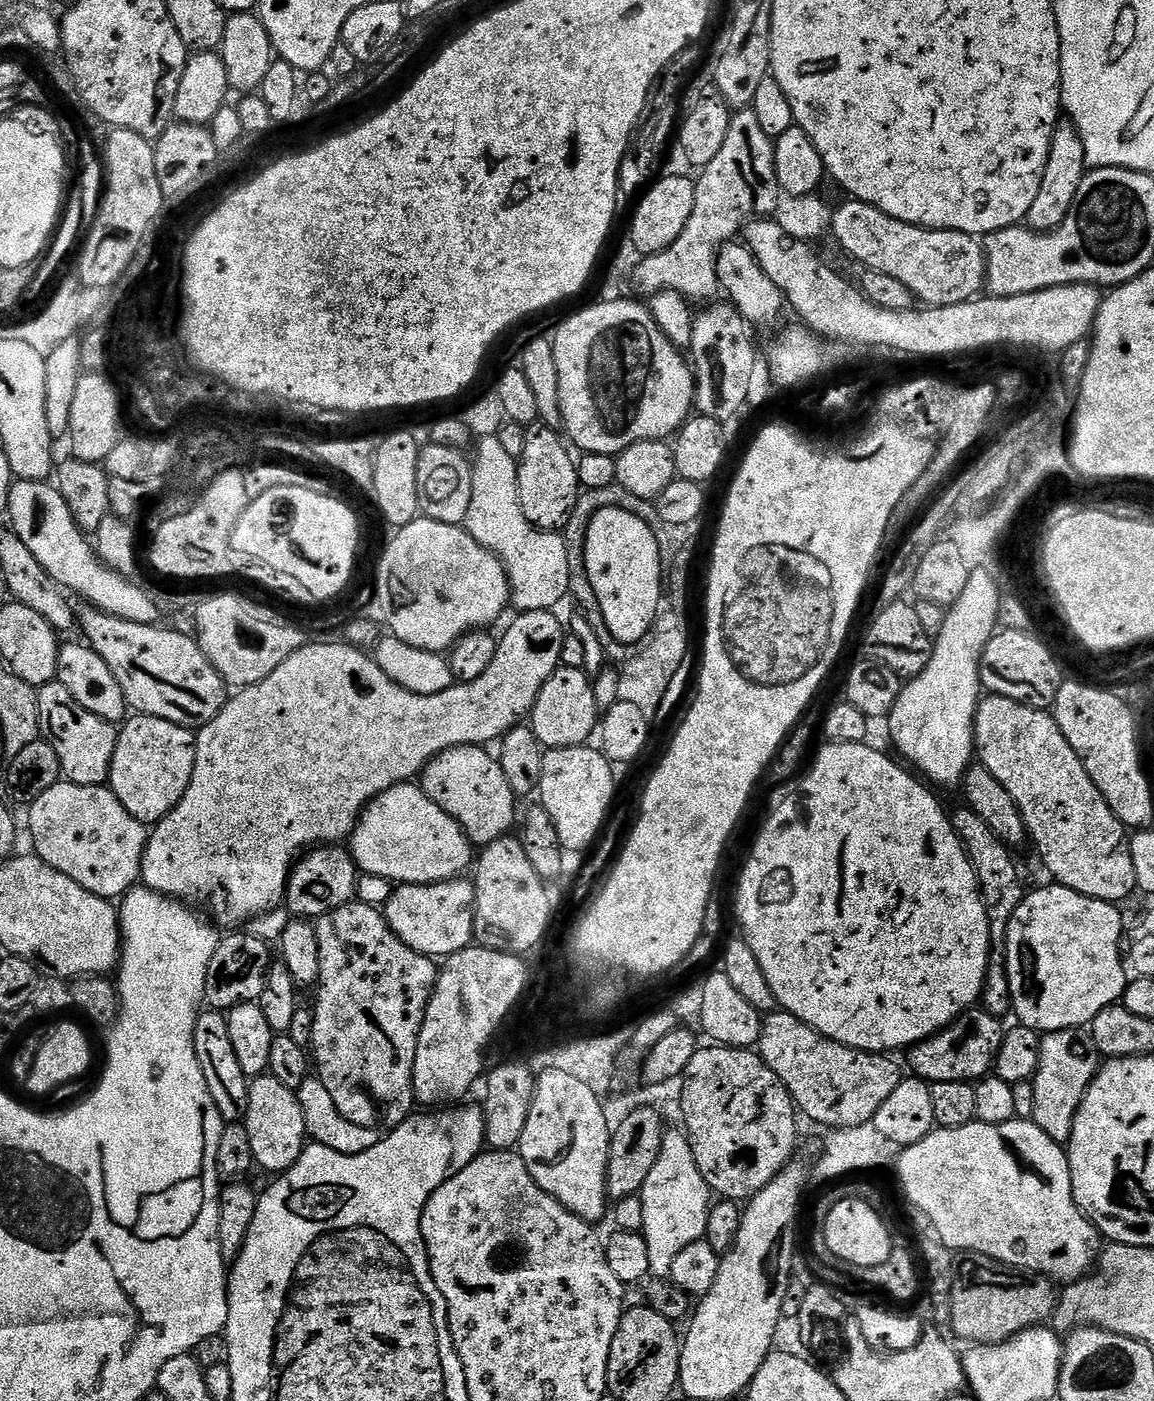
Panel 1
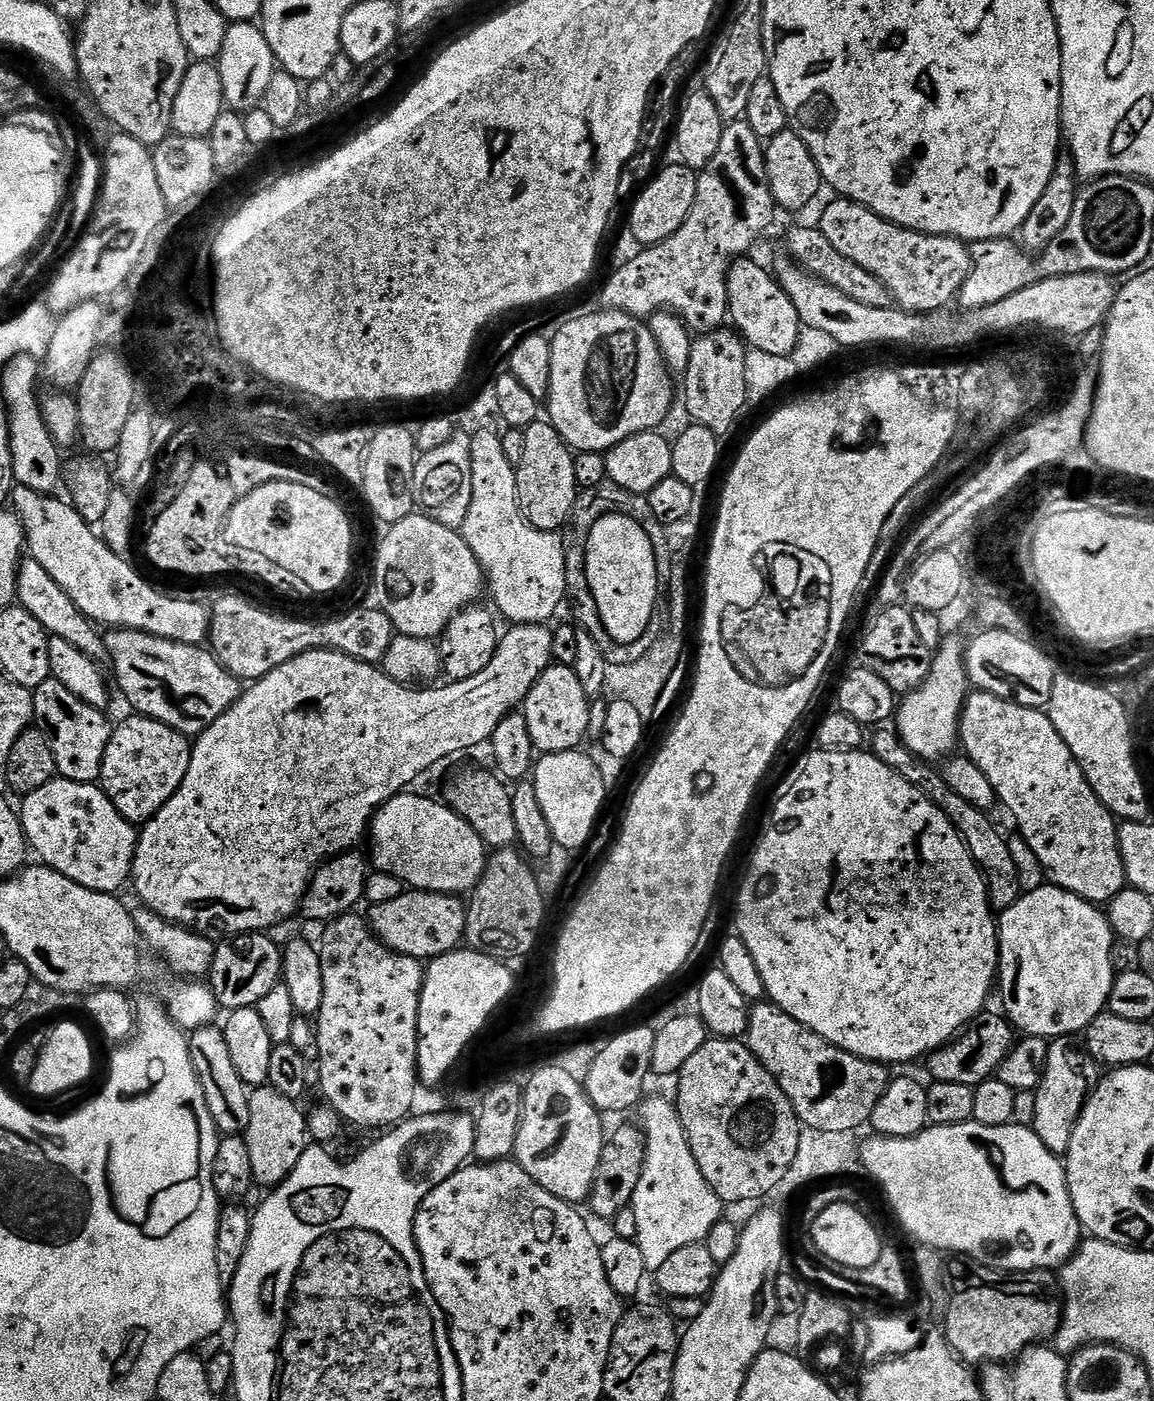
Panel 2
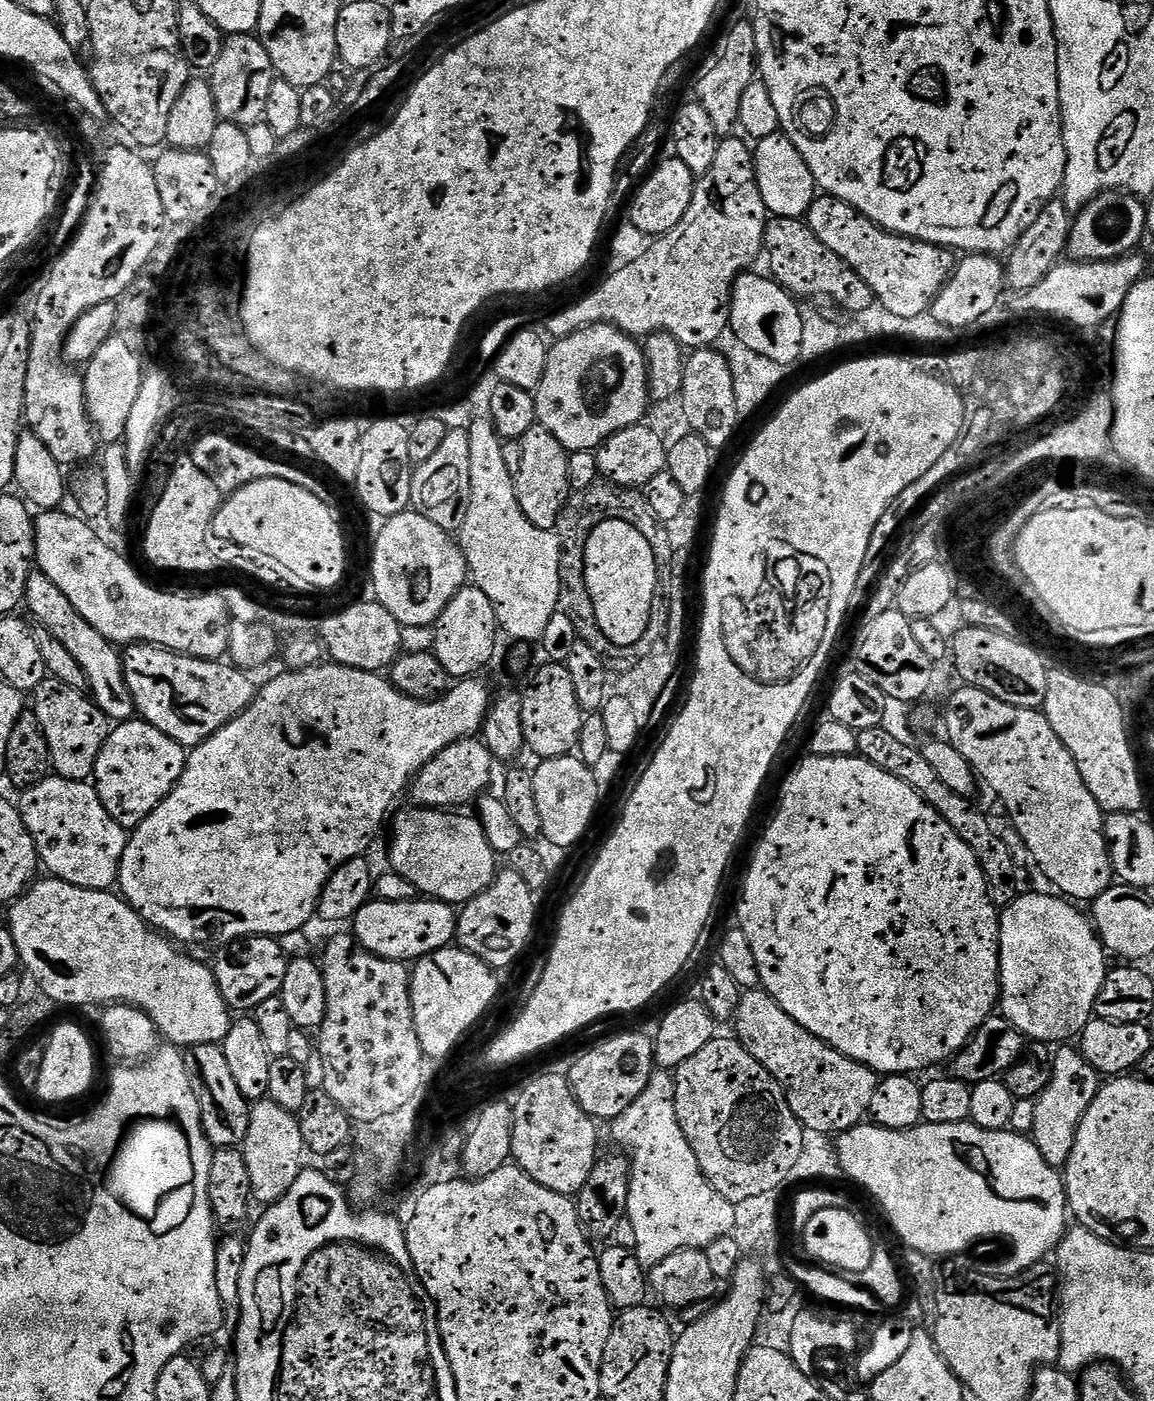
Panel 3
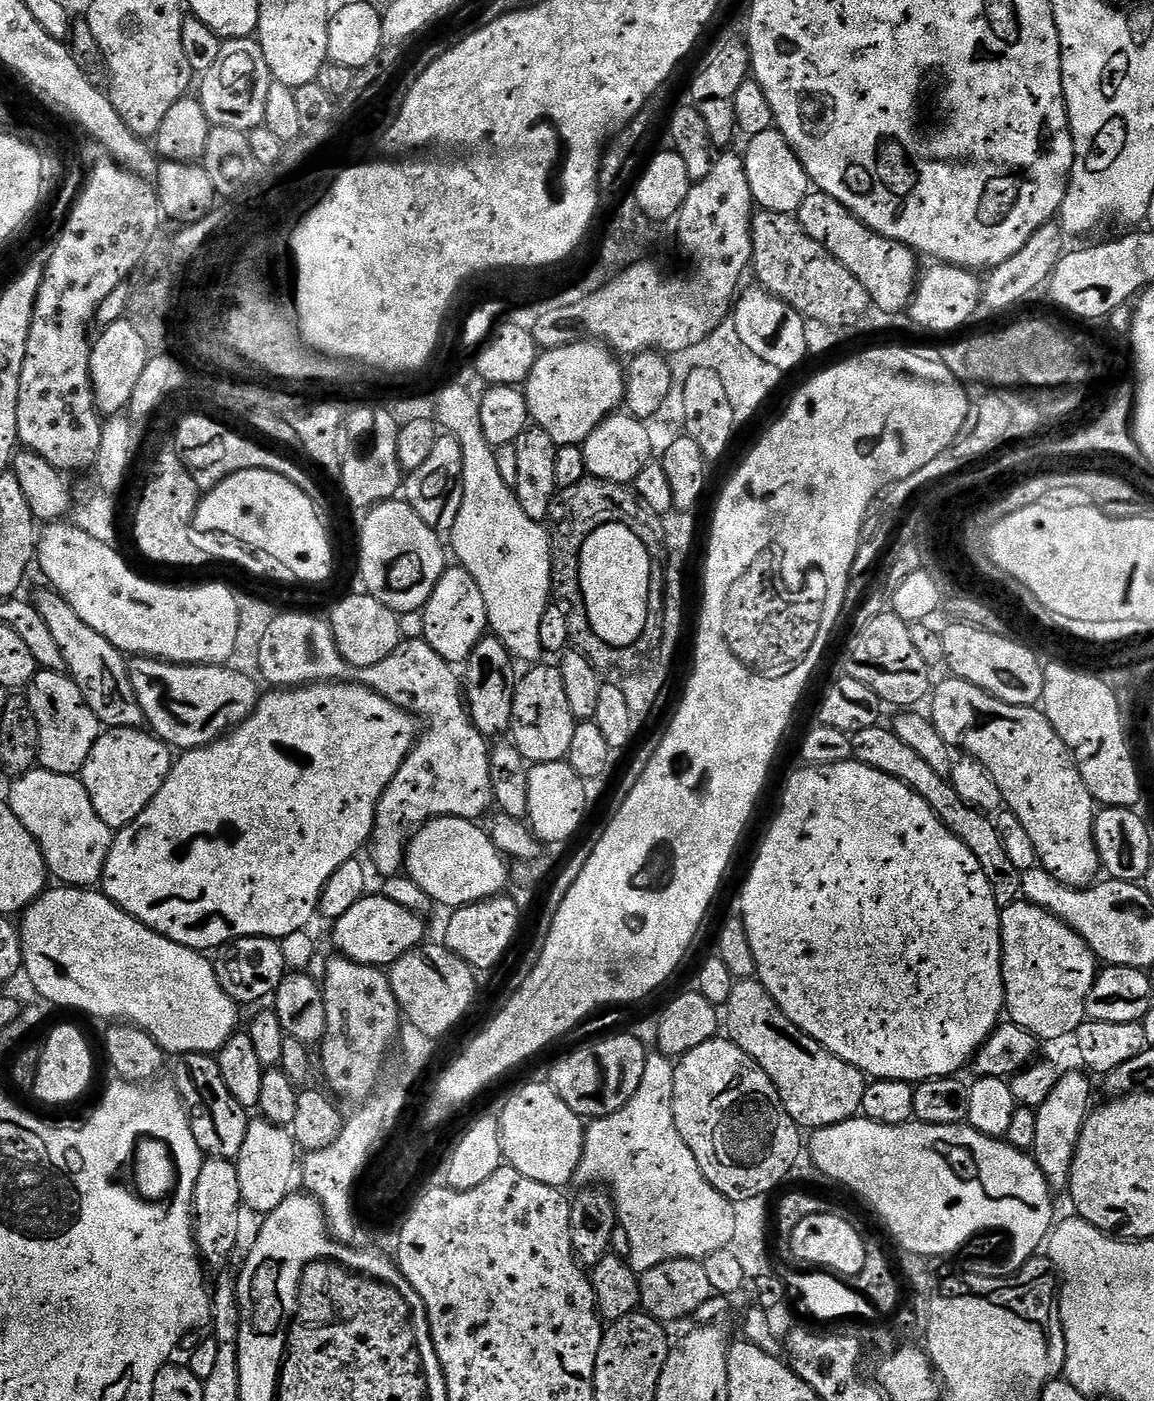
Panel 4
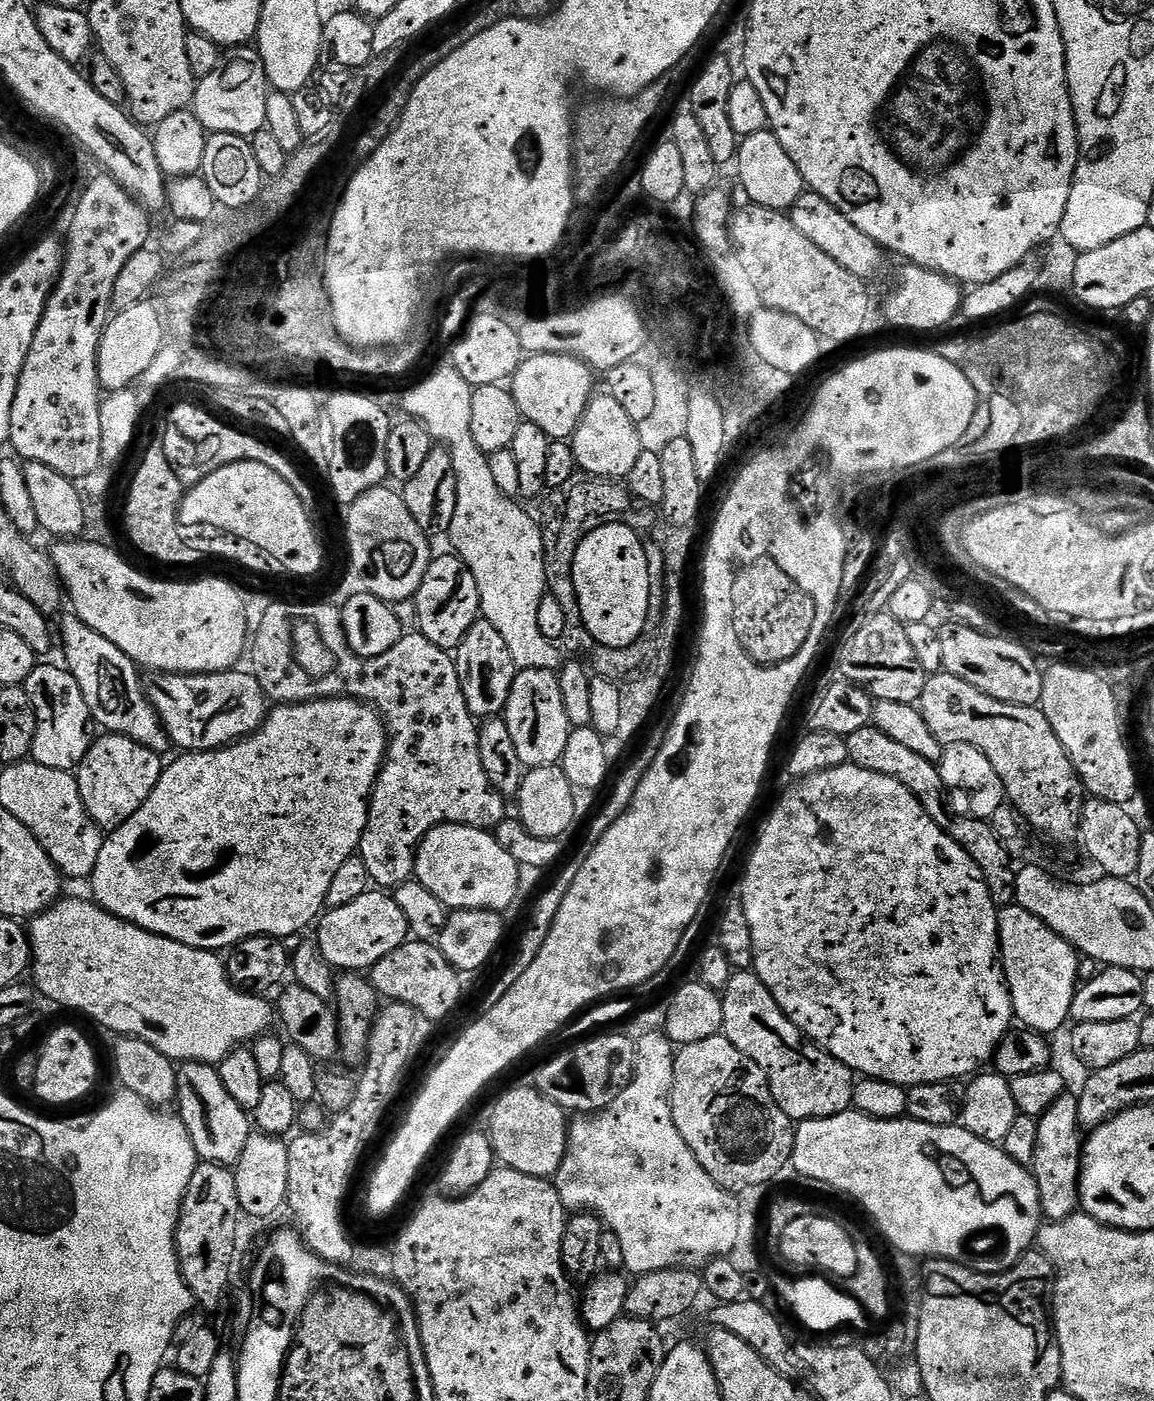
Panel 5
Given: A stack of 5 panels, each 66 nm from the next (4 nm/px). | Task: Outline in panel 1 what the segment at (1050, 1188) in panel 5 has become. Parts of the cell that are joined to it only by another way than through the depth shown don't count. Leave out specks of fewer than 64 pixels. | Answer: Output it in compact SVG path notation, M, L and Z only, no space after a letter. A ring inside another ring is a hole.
M1084 1028L1047 1033L1040 1042L1038 1070L1032 1080L1034 1110L1031 1119L1057 1144L1067 1145L1074 1130L1074 1118L1086 1090L1101 1067L1091 1035Z

